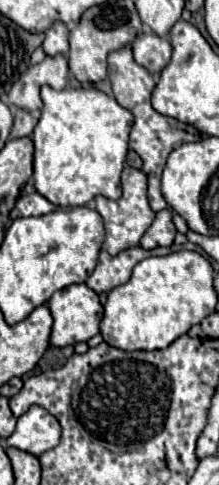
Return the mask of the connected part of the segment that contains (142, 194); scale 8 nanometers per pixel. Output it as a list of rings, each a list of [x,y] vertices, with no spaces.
[[[129,164],[123,168],[123,174],[121,174],[121,188],[123,188],[123,194],[119,200],[109,200],[105,196],[97,196],[95,202],[97,202],[97,212],[101,214],[103,222],[105,222],[105,242],[103,242],[103,248],[109,252],[109,254],[119,254],[131,246],[137,246],[141,236],[145,234],[145,230],[151,226],[151,222],[155,220],[155,212],[151,210],[149,206],[149,200],[147,200],[147,176],[137,170],[137,168],[131,168]]]

